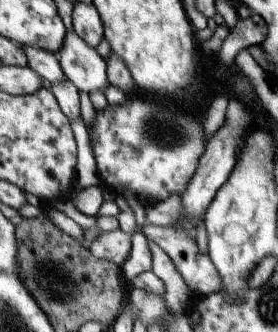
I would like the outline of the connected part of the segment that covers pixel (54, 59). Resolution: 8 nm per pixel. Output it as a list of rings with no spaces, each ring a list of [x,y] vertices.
[[[18,43],[16,45],[26,54],[27,65],[50,85],[66,80],[56,53],[41,50],[38,46],[22,46]]]

